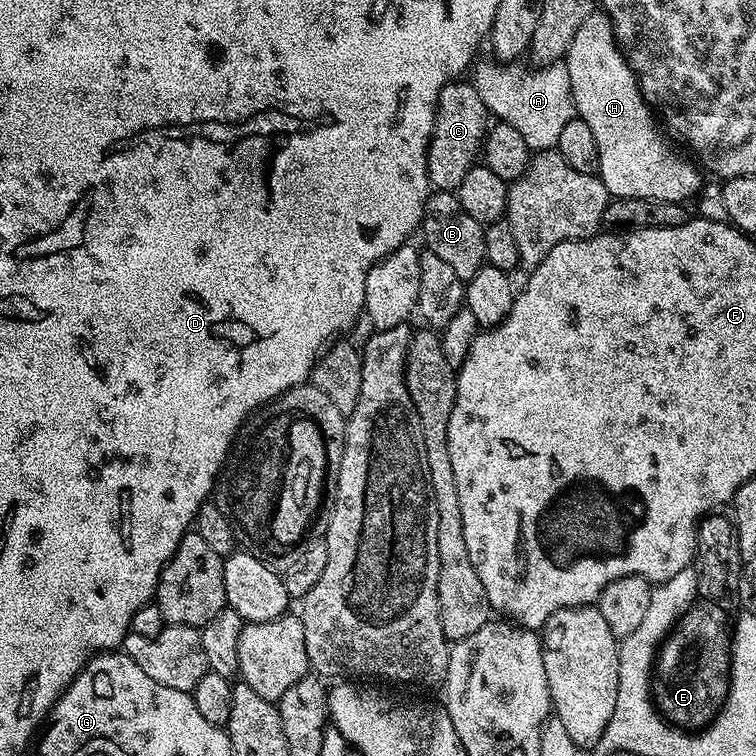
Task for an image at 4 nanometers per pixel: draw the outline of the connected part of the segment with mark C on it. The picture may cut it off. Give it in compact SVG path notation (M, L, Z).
M456 78L442 86L436 99L436 117L428 140L428 182L441 192L455 192L462 178L475 168L490 127L490 113L474 86L464 78Z

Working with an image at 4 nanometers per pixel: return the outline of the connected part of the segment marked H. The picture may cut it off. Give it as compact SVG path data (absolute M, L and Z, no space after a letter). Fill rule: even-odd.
M592 11L586 22L578 26L566 63L576 116L590 126L594 142L598 142L598 175L609 197L650 198L679 204L688 202L692 195L693 199L702 188L701 169L672 149L673 141L662 131L653 109L640 93L636 75L616 43L612 22L603 11Z

